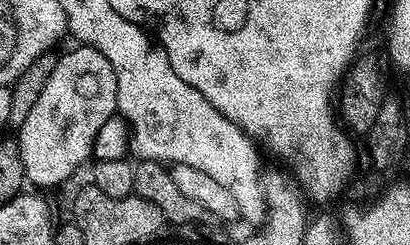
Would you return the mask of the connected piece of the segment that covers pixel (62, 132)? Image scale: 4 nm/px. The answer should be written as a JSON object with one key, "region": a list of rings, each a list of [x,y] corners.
{"region":[[[79,44],[74,48],[78,49],[58,57],[56,71],[48,75],[48,83],[44,86],[44,91],[40,91],[40,99],[36,99],[32,111],[28,111],[28,119],[24,119],[24,123],[16,129],[20,159],[24,159],[26,179],[31,186],[56,185],[60,181],[66,181],[73,169],[80,168],[86,160],[89,162],[94,152],[96,131],[100,131],[100,127],[104,127],[104,123],[115,116],[118,108],[118,88],[112,63],[108,63],[108,59],[104,59],[104,55],[100,55],[100,51],[90,45]]]}

